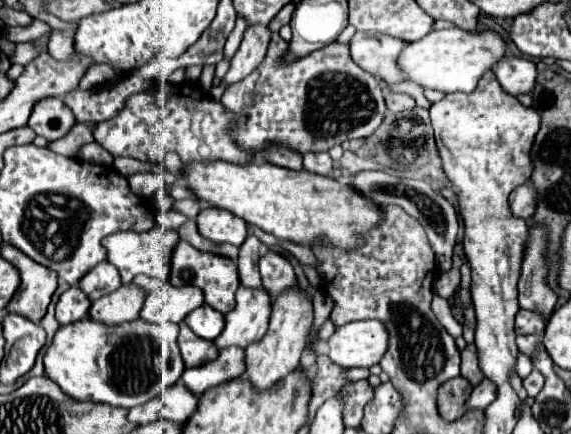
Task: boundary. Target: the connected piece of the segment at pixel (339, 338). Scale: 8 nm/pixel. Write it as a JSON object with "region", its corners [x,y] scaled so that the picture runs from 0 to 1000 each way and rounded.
{"region":[[[660,737],[611,742],[594,751],[573,793],[573,820],[597,848],[646,848],[674,816],[674,756],[667,756]]]}

